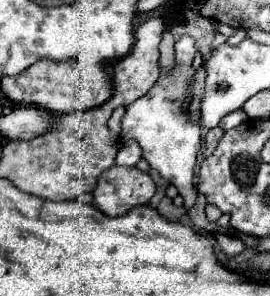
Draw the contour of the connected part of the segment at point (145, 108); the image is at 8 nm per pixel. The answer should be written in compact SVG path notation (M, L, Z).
M188 33L180 35L176 41L176 67L172 73L162 73L156 85L130 103L126 107L126 115L122 119L122 137L134 139L142 147L142 157L150 163L152 169L156 169L168 183L172 183L178 193L182 195L184 207L190 209L196 201L196 189L194 189L194 165L198 151L202 147L200 139L200 125L192 125L188 121L188 113L184 113L184 99L188 95L188 85L194 77L192 61L196 57L196 39Z

